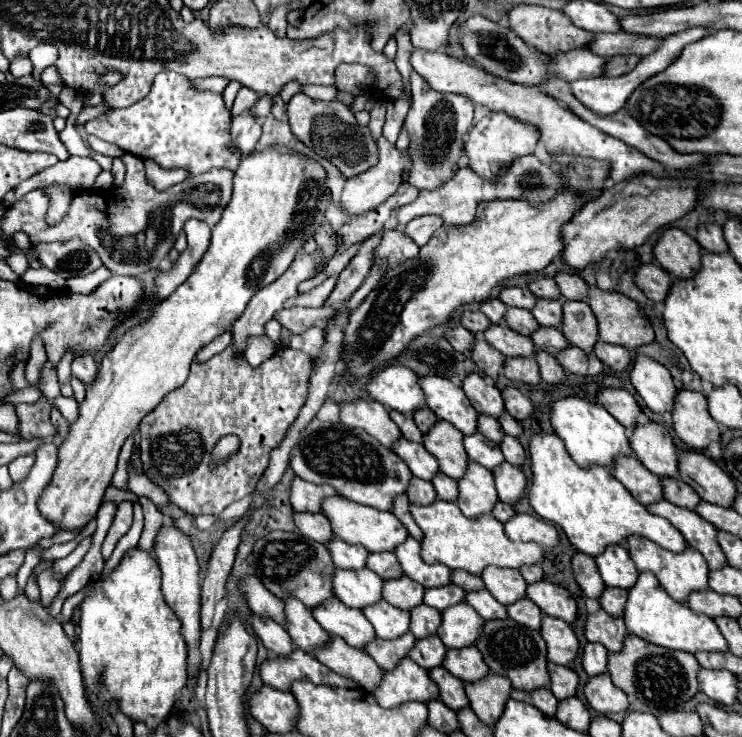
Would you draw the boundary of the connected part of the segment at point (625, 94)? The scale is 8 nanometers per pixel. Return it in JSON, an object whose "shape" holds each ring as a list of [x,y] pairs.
{"shape":[[[690,29],[690,31],[680,31],[680,33],[674,33],[674,35],[668,35],[664,39],[664,45],[660,45],[660,49],[656,53],[652,53],[652,57],[644,57],[640,61],[640,65],[636,65],[630,73],[626,75],[620,75],[620,77],[614,77],[614,79],[608,79],[608,77],[592,77],[592,79],[578,79],[578,81],[572,81],[570,83],[570,89],[572,89],[572,95],[588,109],[592,109],[594,113],[600,113],[600,115],[612,115],[616,111],[620,111],[624,107],[624,101],[630,97],[630,93],[634,91],[634,87],[638,87],[642,81],[646,81],[648,77],[656,75],[658,71],[664,71],[664,67],[670,65],[670,61],[684,49],[684,45],[688,43],[694,43],[698,39],[702,39],[706,35],[706,29]]]}

